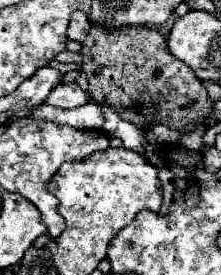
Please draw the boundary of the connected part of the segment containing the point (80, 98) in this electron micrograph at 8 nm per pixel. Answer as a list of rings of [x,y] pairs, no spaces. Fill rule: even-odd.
[[[69,83],[69,85],[57,85],[49,93],[45,103],[53,105],[53,107],[61,107],[61,109],[75,109],[89,101],[91,101],[89,93],[85,93],[77,83]]]

